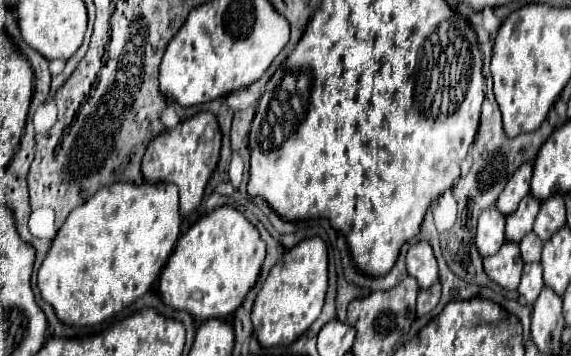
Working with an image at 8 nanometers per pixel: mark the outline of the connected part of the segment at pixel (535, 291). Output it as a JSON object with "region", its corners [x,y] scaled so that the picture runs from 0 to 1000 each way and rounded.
{"region":[[[919,742],[916,753],[916,781],[912,781],[912,798],[905,809],[909,831],[919,831],[926,854],[933,854],[951,809],[951,758],[947,758],[947,742]]]}

